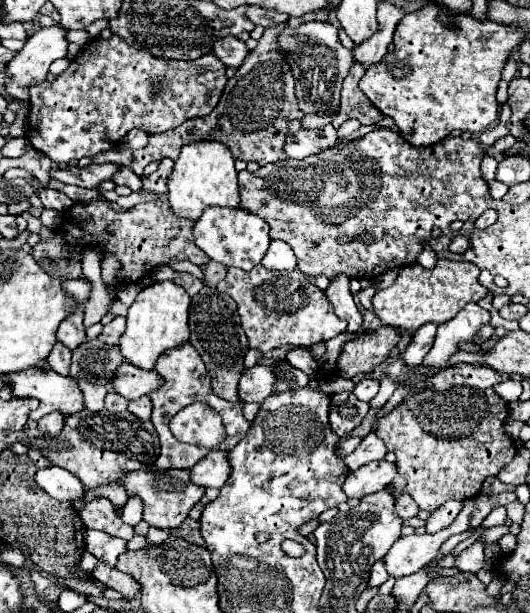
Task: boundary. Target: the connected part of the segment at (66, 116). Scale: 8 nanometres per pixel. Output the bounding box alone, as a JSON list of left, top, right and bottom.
[26,35,226,163]

